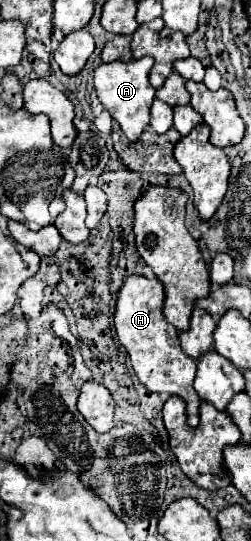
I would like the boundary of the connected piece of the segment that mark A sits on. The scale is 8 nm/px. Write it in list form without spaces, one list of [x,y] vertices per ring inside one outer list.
[[[143,56],[139,60],[129,60],[129,62],[117,60],[117,62],[101,64],[93,74],[95,90],[101,104],[121,124],[121,130],[131,142],[137,140],[143,134],[143,130],[149,126],[149,106],[155,98],[155,88],[149,84],[151,66],[153,66],[153,60]]]

